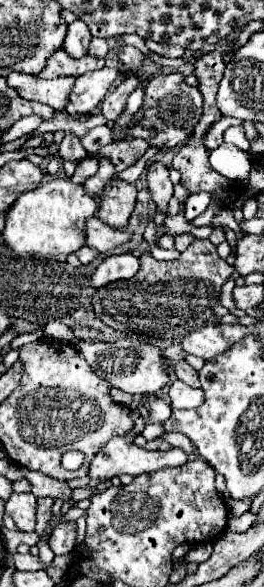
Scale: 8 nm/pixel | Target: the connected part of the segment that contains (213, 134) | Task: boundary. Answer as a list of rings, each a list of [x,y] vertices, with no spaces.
[[[221,117],[219,121],[215,121],[215,123],[207,129],[207,133],[205,133],[205,137],[203,137],[205,147],[207,147],[207,149],[217,149],[217,147],[223,143],[223,131],[225,131],[227,127],[239,125],[239,123],[241,123],[241,121],[229,119],[229,117]]]

